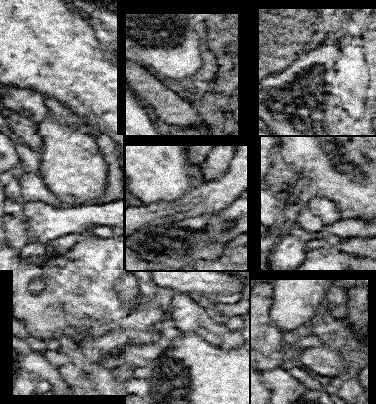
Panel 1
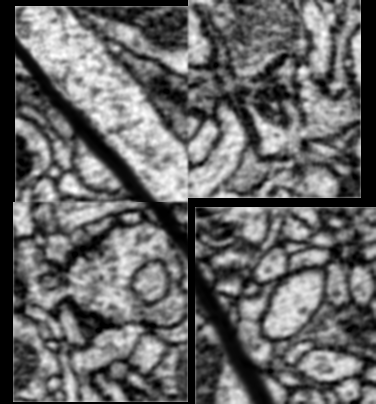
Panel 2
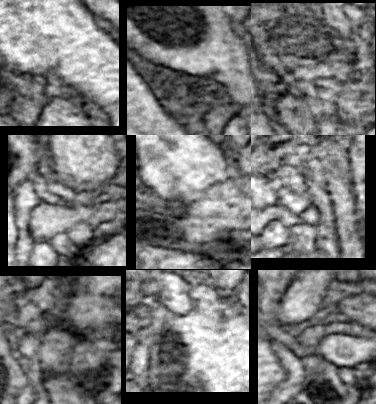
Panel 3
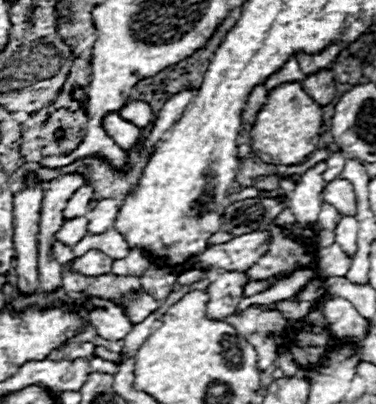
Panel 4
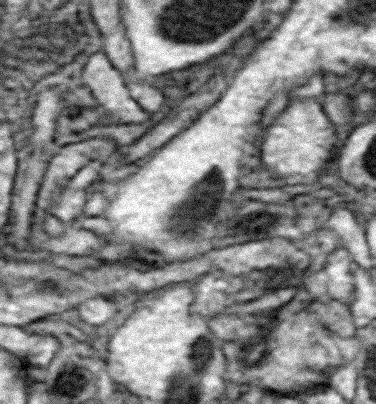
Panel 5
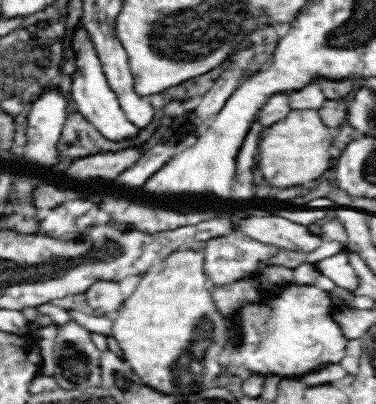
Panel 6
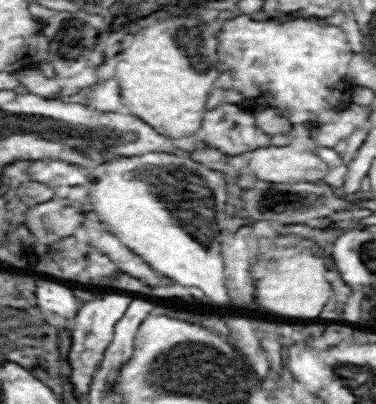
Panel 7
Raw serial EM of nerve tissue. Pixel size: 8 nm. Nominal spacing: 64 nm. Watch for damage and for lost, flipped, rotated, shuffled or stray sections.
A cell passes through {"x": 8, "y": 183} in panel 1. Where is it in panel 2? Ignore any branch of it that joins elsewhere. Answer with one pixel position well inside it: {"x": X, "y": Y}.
{"x": 45, "y": 191}

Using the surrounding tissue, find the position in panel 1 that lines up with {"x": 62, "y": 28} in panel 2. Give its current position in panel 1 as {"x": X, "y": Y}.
{"x": 50, "y": 14}

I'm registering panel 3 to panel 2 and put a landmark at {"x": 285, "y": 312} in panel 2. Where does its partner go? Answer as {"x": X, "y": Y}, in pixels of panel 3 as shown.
{"x": 303, "y": 295}

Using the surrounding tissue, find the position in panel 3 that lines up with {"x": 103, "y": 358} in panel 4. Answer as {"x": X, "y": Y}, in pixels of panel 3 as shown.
{"x": 307, "y": 339}

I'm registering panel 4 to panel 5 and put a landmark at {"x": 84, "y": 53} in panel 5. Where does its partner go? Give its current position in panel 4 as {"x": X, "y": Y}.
{"x": 58, "y": 75}

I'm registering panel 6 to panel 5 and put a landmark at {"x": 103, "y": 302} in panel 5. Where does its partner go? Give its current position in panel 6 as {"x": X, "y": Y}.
{"x": 105, "y": 283}

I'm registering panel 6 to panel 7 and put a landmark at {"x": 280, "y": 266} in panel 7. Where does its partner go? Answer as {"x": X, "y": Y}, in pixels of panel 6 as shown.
{"x": 283, "y": 166}

